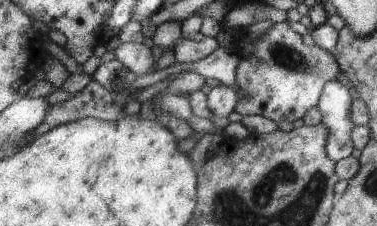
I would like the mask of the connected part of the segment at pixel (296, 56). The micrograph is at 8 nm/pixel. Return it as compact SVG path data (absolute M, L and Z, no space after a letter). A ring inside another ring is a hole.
M286 22L272 24L253 39L245 46L247 53L241 55L236 74L240 99L235 112L242 116L262 115L275 123L294 122L319 105L328 80L344 79L343 70L332 52L306 46L302 36Z

